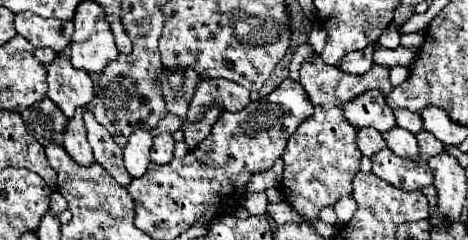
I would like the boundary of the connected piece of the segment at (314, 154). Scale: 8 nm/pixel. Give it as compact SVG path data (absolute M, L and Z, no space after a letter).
M313 55L309 61L305 61L299 73L299 83L307 91L315 113L289 137L287 149L283 153L285 171L281 193L305 219L315 219L319 217L321 207L335 205L341 197L353 193L351 181L361 167L363 155L357 147L357 127L347 123L343 105L369 89L379 89L383 97L387 97L393 85L389 81L389 69L383 65L373 65L365 75L353 75L343 73L339 67L327 65L321 55Z

